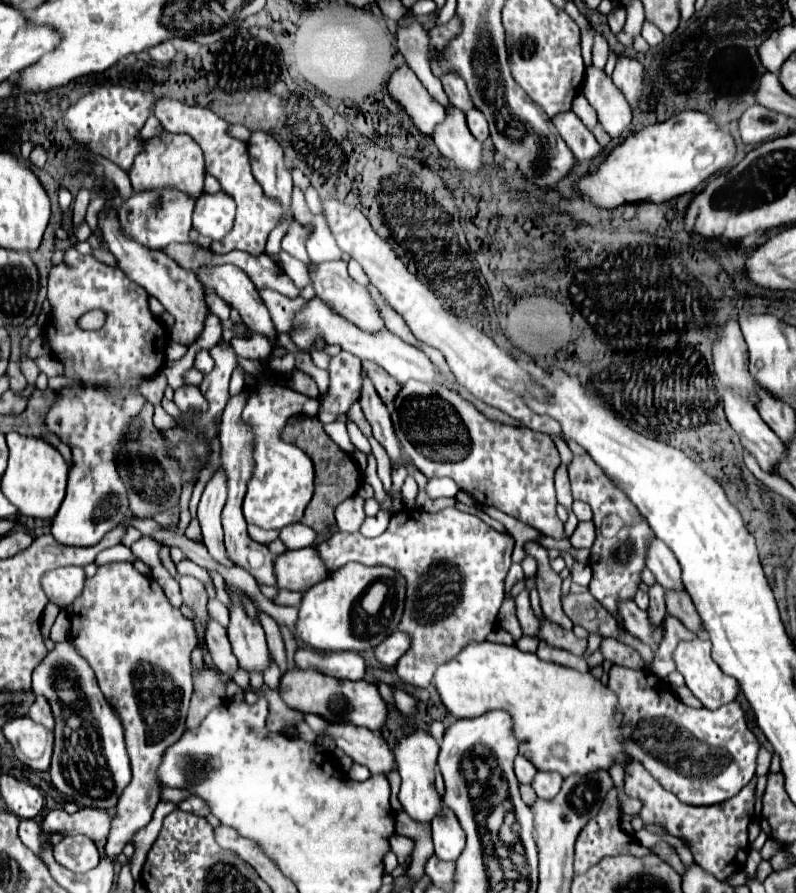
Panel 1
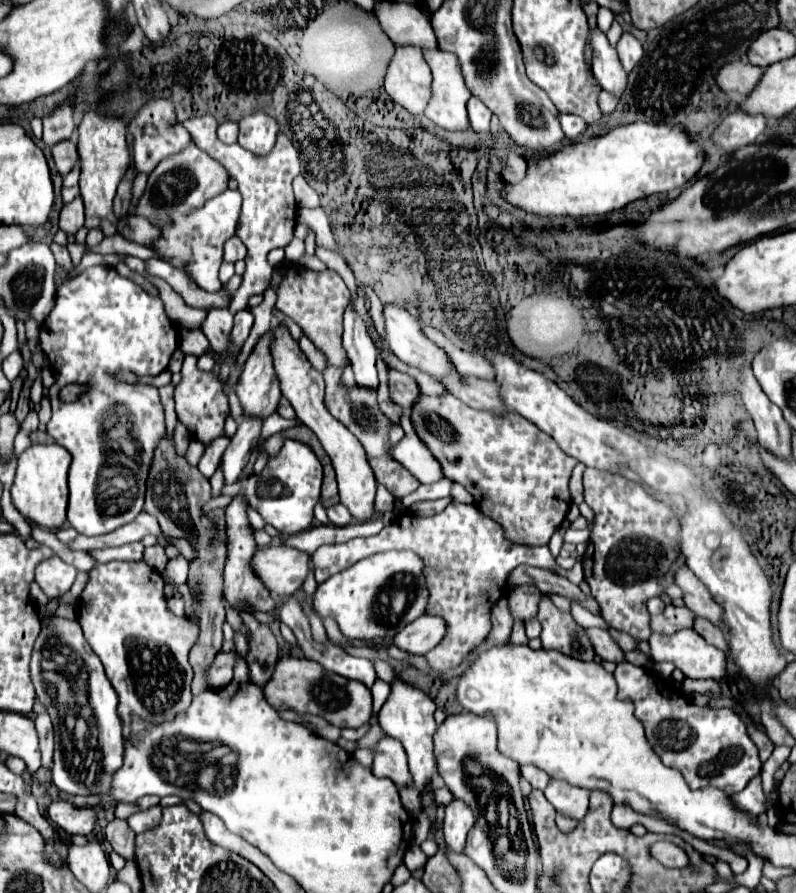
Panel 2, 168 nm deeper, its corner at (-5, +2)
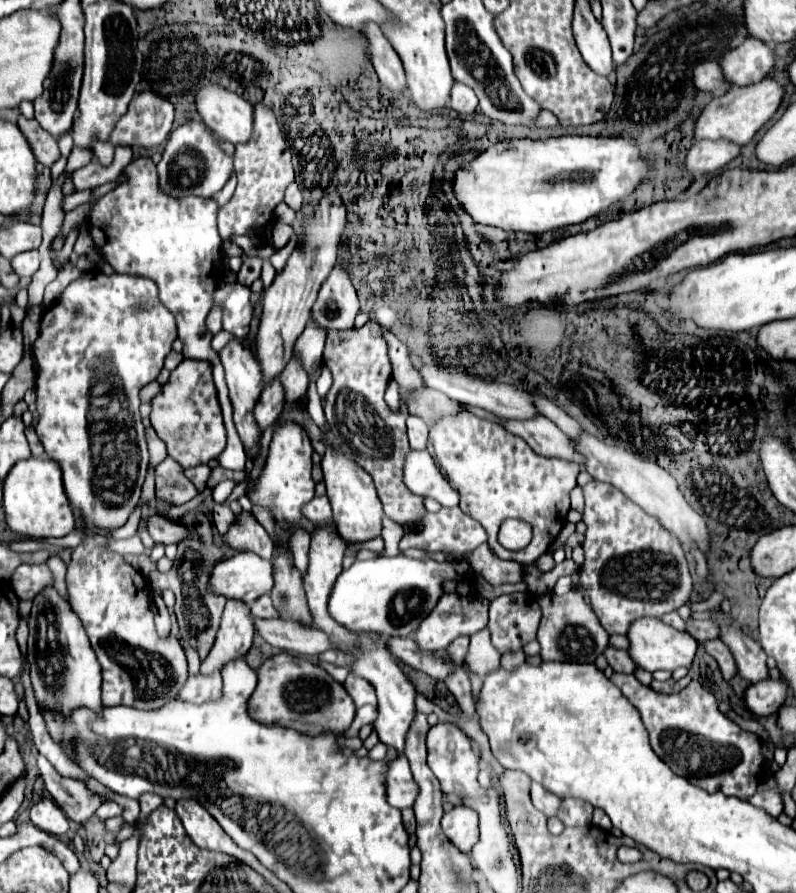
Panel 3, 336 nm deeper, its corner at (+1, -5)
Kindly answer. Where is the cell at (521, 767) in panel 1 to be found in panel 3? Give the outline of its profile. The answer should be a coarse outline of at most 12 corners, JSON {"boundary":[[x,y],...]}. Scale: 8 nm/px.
{"boundary":[[530,785],[532,803],[546,817],[554,817],[560,799],[538,785]]}

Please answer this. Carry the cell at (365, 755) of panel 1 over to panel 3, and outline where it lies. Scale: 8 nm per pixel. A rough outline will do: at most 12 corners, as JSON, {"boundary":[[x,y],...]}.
{"boundary":[[404,755],[388,761],[386,795],[396,809],[414,805],[418,785]]}

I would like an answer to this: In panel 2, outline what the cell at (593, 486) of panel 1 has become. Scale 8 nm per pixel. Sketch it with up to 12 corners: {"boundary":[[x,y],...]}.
{"boundary":[[584,472],[584,580],[648,640],[646,600],[686,564],[680,522],[638,482]]}

